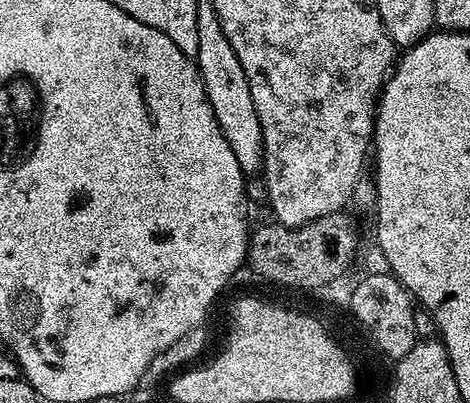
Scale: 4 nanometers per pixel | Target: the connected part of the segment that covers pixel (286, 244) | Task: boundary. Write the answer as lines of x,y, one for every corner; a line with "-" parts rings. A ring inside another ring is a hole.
348,212
327,214
305,226
260,226
251,231
248,243
247,265
276,286
289,286
292,290
320,292
335,278
349,273
352,253
356,250
356,234
352,231
352,218

